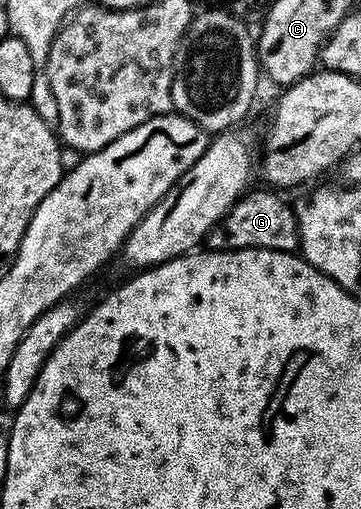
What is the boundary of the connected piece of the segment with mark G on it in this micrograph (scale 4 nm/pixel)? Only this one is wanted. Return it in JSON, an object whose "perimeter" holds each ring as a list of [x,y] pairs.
{"perimeter":[[[249,188],[248,192],[230,207],[230,211],[222,215],[222,219],[214,223],[206,238],[209,250],[217,253],[243,249],[269,249],[283,253],[296,253],[299,250],[300,232],[293,202],[288,202],[284,198],[287,196],[281,195],[275,188],[263,188]]]}

